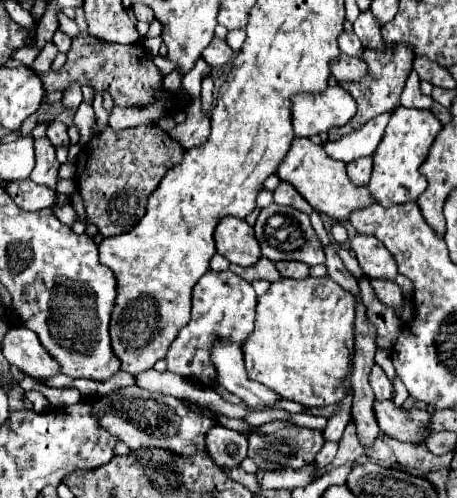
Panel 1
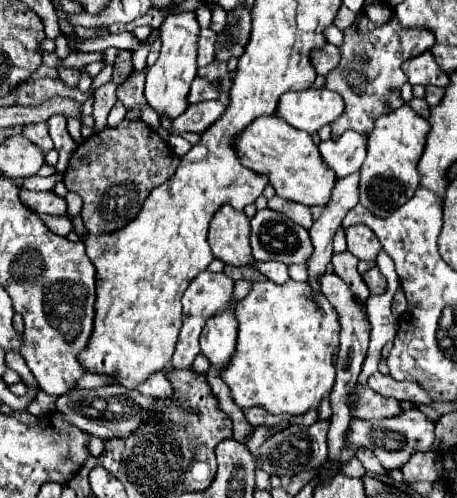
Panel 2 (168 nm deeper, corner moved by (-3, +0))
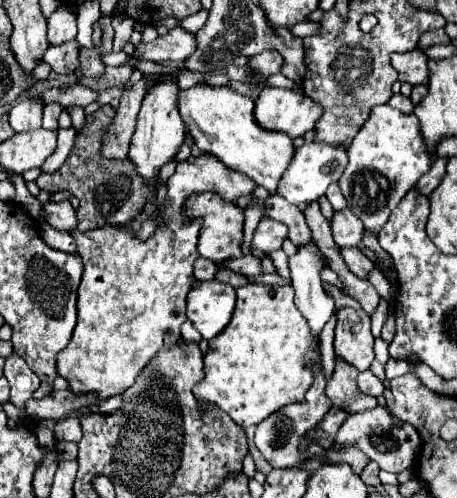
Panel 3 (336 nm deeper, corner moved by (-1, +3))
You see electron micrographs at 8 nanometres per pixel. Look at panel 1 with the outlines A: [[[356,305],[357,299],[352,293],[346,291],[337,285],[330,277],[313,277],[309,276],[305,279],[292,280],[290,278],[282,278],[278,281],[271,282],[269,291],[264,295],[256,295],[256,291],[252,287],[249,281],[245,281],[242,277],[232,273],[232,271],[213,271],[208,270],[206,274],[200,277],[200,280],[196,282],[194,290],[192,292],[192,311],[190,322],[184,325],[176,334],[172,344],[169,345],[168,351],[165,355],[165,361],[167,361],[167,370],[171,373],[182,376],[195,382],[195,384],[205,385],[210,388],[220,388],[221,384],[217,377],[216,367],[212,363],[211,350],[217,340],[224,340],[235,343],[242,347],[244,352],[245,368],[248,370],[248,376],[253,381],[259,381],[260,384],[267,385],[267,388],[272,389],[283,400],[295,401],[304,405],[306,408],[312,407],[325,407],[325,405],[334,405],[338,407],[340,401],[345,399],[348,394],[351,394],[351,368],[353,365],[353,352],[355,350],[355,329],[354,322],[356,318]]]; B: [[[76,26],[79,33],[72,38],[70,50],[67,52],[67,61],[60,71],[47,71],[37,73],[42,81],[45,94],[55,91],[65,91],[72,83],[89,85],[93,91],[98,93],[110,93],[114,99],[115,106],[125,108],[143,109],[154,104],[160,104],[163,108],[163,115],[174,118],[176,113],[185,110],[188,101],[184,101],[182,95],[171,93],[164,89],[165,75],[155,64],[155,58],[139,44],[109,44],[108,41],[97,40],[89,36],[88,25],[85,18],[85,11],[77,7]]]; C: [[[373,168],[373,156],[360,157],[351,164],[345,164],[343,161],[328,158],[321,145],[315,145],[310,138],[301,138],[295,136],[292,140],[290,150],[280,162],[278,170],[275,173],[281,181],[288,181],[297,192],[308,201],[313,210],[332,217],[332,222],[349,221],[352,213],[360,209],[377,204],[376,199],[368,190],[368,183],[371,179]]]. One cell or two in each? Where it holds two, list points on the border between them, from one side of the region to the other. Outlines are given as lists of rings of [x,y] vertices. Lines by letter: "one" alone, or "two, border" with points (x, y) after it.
A: two, border (258, 295), (256, 297), (254, 326), (242, 346)
B: one
C: two, border (347, 164), (346, 172), (349, 178), (356, 184), (366, 186)

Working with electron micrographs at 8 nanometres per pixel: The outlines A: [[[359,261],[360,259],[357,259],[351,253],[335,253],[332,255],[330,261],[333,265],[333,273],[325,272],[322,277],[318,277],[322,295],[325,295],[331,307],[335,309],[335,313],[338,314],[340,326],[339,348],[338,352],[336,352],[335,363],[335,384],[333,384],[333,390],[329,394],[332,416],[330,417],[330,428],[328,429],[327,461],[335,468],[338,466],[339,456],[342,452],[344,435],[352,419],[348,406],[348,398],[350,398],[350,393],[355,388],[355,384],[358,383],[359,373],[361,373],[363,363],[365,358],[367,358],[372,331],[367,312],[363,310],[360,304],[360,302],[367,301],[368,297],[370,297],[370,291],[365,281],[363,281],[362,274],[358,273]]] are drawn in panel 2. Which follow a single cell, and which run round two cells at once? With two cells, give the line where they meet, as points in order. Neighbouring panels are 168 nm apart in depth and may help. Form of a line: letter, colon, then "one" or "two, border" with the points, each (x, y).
A: two, border (333, 271), (348, 287), (352, 296), (359, 302)

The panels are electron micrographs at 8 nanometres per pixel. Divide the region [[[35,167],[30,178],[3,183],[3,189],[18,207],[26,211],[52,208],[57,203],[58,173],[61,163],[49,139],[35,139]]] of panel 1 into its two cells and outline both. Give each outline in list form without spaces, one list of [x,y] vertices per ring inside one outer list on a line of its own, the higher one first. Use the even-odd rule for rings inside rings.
[[[35,139],[35,167],[30,179],[38,185],[44,185],[47,189],[55,190],[59,180],[58,173],[61,163],[56,158],[56,148],[49,139]]]
[[[32,179],[3,183],[3,189],[12,197],[18,207],[26,211],[40,211],[52,208],[57,203],[57,192],[44,185],[34,183]]]

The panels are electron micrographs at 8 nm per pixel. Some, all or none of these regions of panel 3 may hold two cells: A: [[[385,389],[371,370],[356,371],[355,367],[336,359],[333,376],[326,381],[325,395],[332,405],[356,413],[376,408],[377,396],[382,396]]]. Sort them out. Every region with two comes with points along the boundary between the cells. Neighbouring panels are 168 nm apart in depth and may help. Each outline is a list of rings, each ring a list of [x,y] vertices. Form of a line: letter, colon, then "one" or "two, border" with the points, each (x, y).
A: two, border (358, 371), (356, 375), (358, 387), (365, 393), (376, 397)

